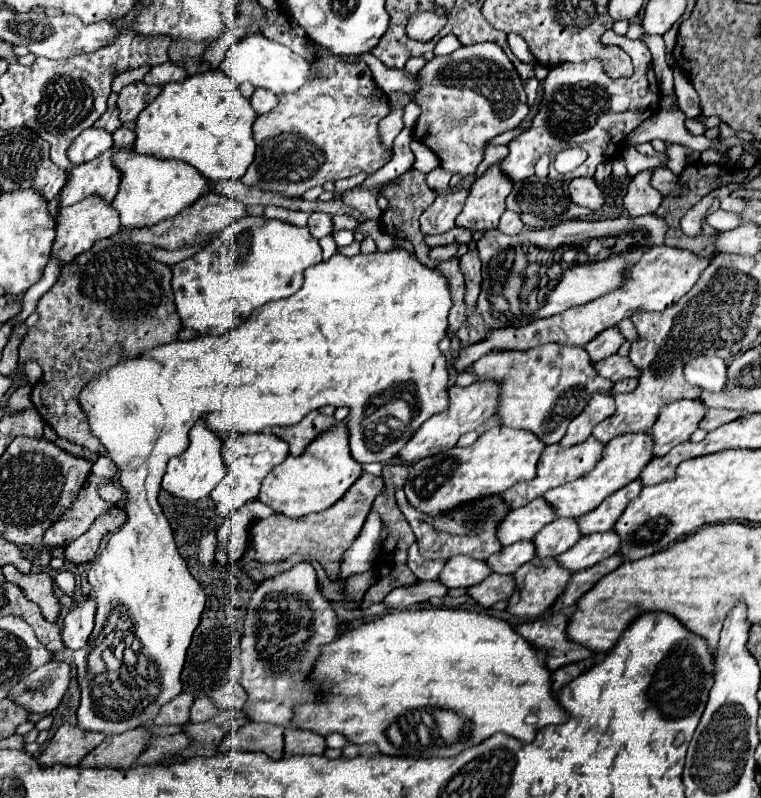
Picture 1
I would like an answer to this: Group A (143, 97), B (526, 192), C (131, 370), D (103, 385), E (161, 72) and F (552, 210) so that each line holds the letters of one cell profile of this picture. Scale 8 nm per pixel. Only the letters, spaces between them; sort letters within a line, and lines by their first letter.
A
B F
C D
E

